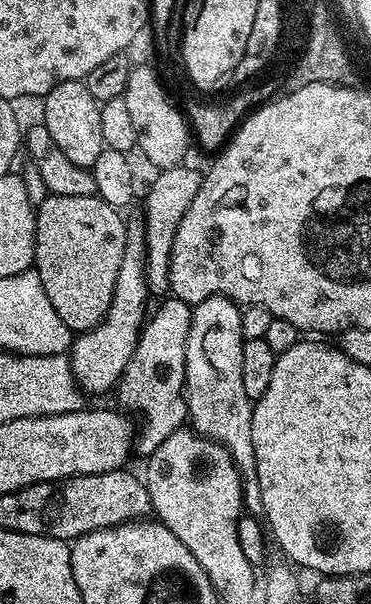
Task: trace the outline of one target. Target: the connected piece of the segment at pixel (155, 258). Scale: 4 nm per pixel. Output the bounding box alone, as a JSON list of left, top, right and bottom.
[146,166,203,293]

